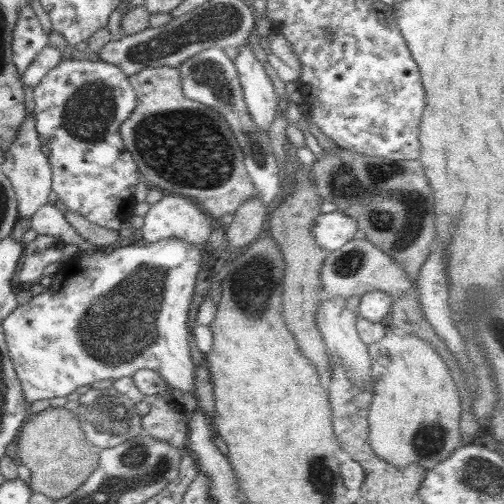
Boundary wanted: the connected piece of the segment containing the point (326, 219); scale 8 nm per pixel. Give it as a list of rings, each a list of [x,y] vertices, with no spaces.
[[[342,211],[320,213],[313,222],[311,231],[315,241],[329,252],[344,246],[354,239],[357,231],[357,220]]]

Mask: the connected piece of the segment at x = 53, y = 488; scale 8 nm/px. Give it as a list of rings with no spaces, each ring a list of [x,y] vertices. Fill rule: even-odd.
[[[46,408],[39,414],[30,413],[24,422],[18,449],[22,465],[32,472],[28,486],[48,499],[60,500],[71,495],[99,466],[101,449],[86,440],[78,424],[76,412],[66,408]]]

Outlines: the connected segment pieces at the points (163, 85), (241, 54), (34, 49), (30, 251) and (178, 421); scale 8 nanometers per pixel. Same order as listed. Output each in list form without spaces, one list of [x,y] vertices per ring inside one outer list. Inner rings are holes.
[[[144,68],[130,76],[129,81],[136,93],[137,106],[120,125],[120,134],[141,176],[148,178],[147,182],[156,184],[156,188],[163,192],[170,190],[173,195],[192,200],[215,220],[220,220],[224,214],[233,214],[248,198],[261,198],[262,194],[245,169],[244,153],[232,129],[219,112],[184,96],[178,68]]]
[[[246,43],[237,48],[238,56],[234,60],[237,75],[243,90],[243,97],[251,117],[259,126],[268,132],[278,106],[278,96],[268,79],[264,66],[254,56],[252,47]]]
[[[31,2],[21,9],[16,21],[12,41],[12,64],[19,76],[25,74],[34,58],[49,44],[48,36],[36,17]]]
[[[38,235],[34,240],[24,245],[24,264],[18,272],[20,288],[30,289],[43,277],[42,272],[48,264],[59,262],[65,243],[56,237]]]
[[[131,377],[113,380],[112,386],[132,402],[142,418],[142,429],[158,441],[166,441],[173,448],[184,449],[188,442],[188,422],[192,412],[176,412],[163,398],[144,395]]]

